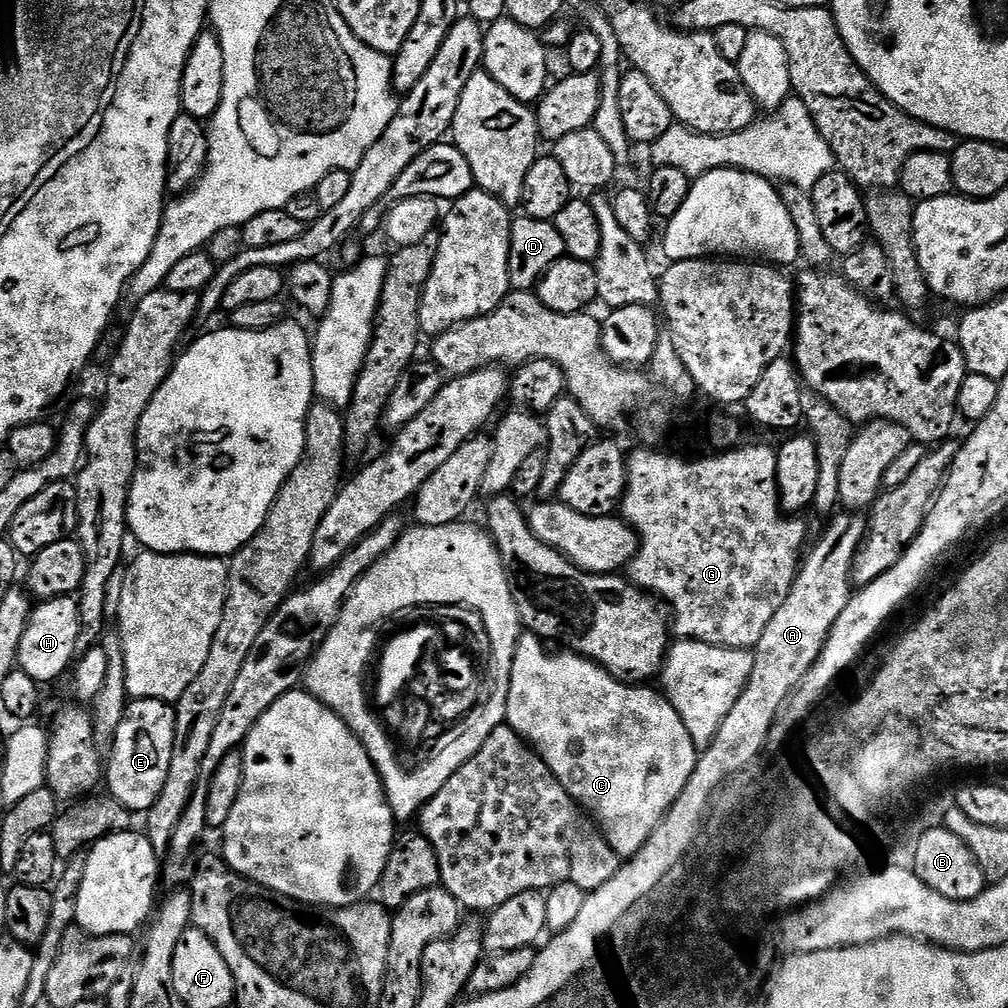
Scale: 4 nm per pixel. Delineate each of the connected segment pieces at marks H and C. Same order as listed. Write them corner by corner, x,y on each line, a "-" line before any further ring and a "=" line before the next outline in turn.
75,595
59,596
53,600
45,600
37,603
32,609
25,633
22,634
20,648
17,651
18,667
30,678
34,678
37,684
47,686
51,680
56,680
60,675
67,673
73,667
78,653
78,634
80,633
80,605
=
521,635
510,674
506,723
550,766
562,786
598,825
606,842
621,858
629,858
647,842
696,765
698,750
668,697
652,686
629,686
615,680
593,660
575,654
551,656
545,641

